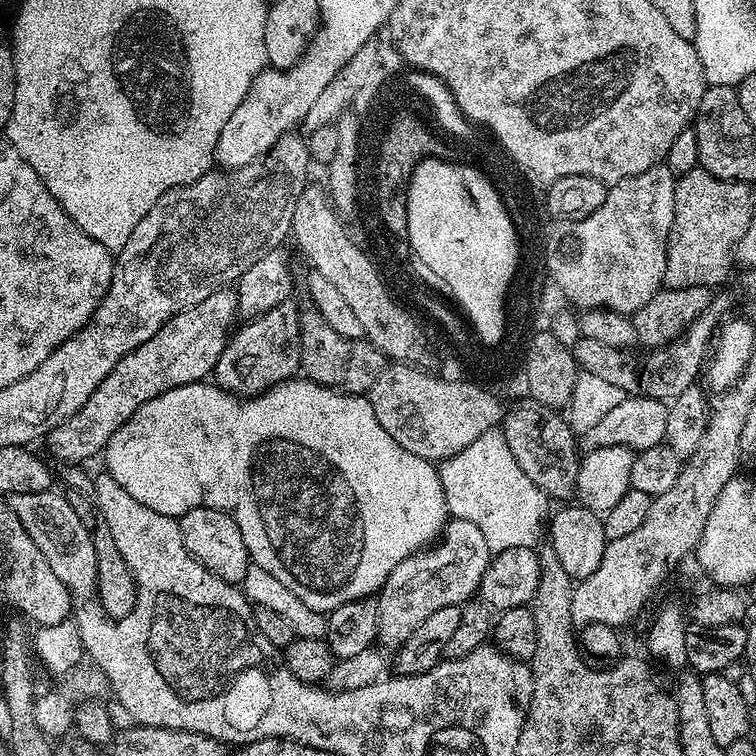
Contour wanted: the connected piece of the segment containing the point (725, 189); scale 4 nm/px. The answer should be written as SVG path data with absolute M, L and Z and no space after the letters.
M696 167L676 181L674 190L674 222L668 235L666 250L666 274L664 284L669 288L685 288L686 286L702 286L715 289L728 276L728 271L734 268L734 253L736 244L746 234L750 222L754 219L752 212L752 191L746 184L736 180L714 178L705 168Z

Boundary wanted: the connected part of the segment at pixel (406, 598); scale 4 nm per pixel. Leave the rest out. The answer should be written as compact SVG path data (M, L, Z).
M449 519L444 525L442 535L431 546L423 549L422 554L417 554L398 562L394 570L384 579L384 587L378 593L375 601L376 617L378 618L378 630L376 631L377 641L385 649L398 650L430 618L430 614L435 614L437 610L442 610L442 606L463 605L477 595L480 582L488 569L488 562L494 553L486 546L486 538L482 538L482 530L474 526L474 522L469 520Z

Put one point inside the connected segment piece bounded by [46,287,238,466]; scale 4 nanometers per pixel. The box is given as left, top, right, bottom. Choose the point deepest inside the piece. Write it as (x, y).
(186, 350)

